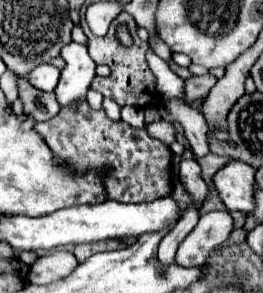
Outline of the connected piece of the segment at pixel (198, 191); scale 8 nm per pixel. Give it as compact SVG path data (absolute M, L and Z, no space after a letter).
M181 161L179 165L179 179L181 183L187 187L187 193L193 195L193 199L203 205L207 195L209 195L209 187L201 177L201 167L197 161Z

